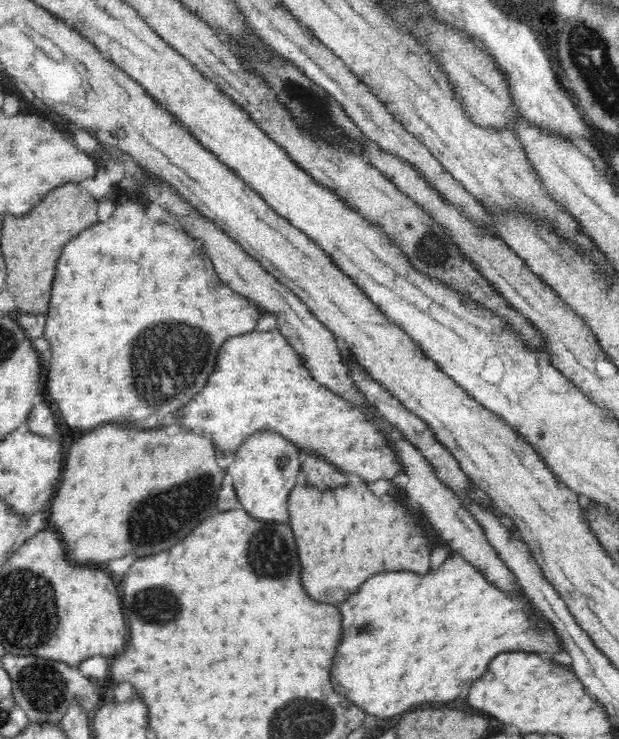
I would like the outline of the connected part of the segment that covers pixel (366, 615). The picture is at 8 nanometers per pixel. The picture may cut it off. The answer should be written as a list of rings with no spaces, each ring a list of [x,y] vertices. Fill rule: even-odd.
[[[453,551],[451,555],[436,569],[430,570],[428,574],[416,573],[416,571],[402,570],[402,572],[384,572],[384,574],[376,574],[372,578],[368,578],[368,582],[364,582],[357,594],[354,594],[348,602],[338,605],[342,616],[344,616],[344,638],[342,638],[342,646],[338,646],[336,652],[336,664],[332,668],[332,684],[334,690],[338,694],[348,696],[350,700],[354,700],[360,708],[364,708],[368,714],[376,714],[380,720],[382,718],[390,718],[390,716],[402,715],[408,708],[416,708],[418,704],[426,702],[428,705],[440,705],[448,703],[448,700],[458,698],[466,688],[470,688],[478,678],[484,676],[486,668],[490,661],[496,658],[497,654],[509,653],[516,651],[535,652],[548,657],[549,659],[557,658],[569,661],[570,654],[567,654],[566,647],[560,635],[556,633],[556,629],[552,627],[548,619],[544,617],[542,612],[538,610],[536,604],[524,593],[521,587],[507,591],[502,589],[500,585],[493,583],[491,579],[484,574],[480,567],[472,565],[468,559],[458,551]],[[390,606],[396,606],[396,618],[394,612],[390,610]]]

